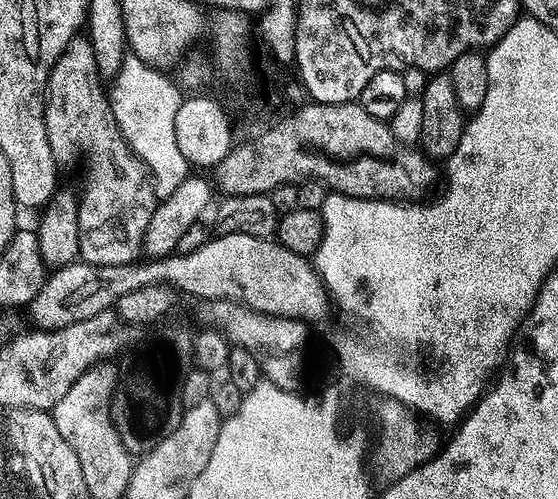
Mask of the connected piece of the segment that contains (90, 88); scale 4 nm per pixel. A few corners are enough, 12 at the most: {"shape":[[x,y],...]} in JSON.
{"shape":[[87,36],[48,80],[44,122],[64,163],[88,156],[79,256],[137,260],[158,204]]}

